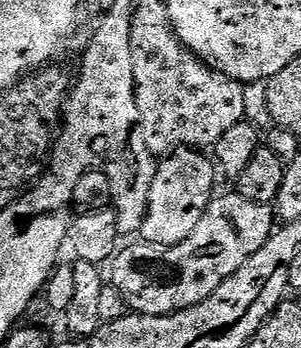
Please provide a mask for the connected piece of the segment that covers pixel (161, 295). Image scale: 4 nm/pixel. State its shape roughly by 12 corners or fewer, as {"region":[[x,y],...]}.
{"region":[[237,192],[165,249],[115,253],[108,278],[133,313],[208,300],[276,229]]}

